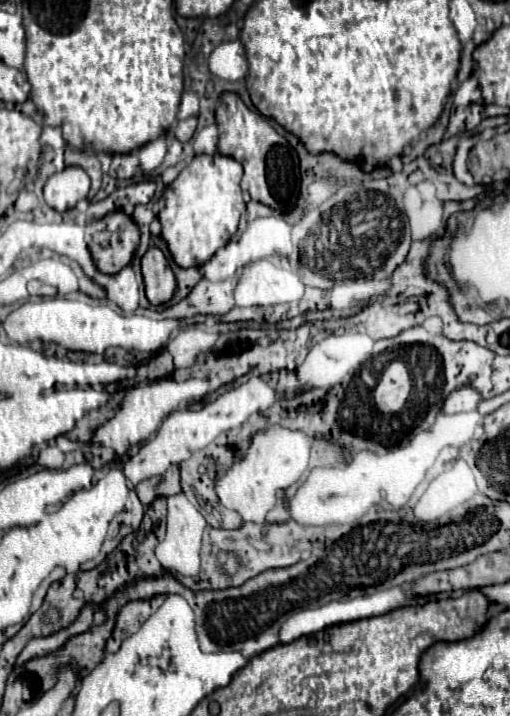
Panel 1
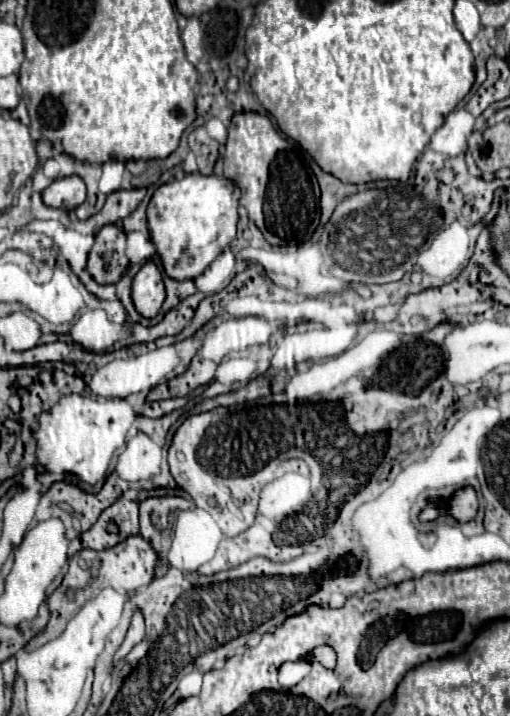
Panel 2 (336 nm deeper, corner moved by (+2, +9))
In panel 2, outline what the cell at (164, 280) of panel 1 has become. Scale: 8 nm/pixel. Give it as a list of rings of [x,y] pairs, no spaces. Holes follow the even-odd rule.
[[[151,260],[145,262],[141,266],[141,270],[135,274],[131,298],[135,302],[135,308],[145,318],[153,318],[159,312],[159,308],[165,300],[165,286],[163,286],[163,278],[161,278],[161,272],[157,270],[155,262],[151,262]]]

